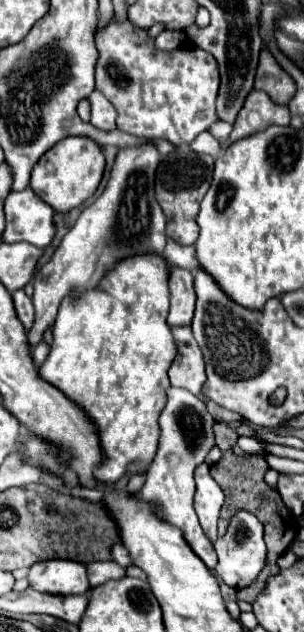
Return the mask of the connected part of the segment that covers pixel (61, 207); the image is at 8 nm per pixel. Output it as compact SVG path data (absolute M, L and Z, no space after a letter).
M69 136L59 140L47 154L39 158L31 172L31 190L39 194L41 200L45 200L49 206L53 206L57 212L69 212L71 208L81 206L87 198L91 198L103 178L105 170L105 156L99 144L95 144L91 138L83 136Z

